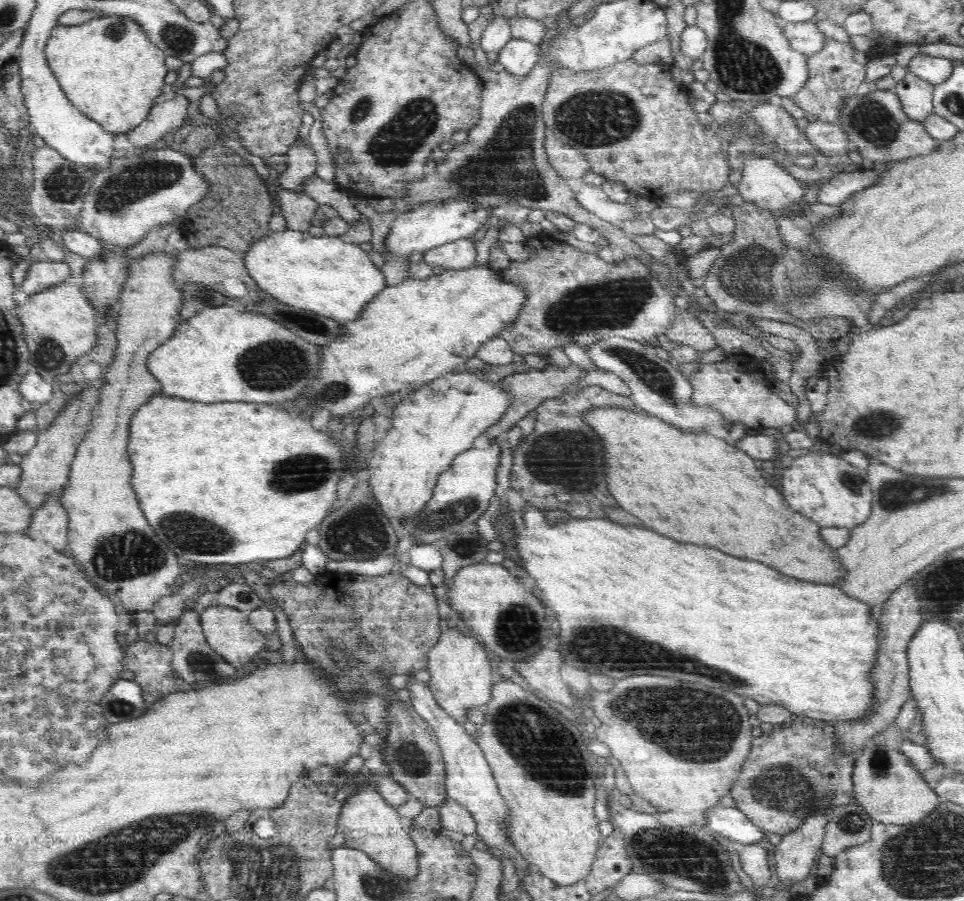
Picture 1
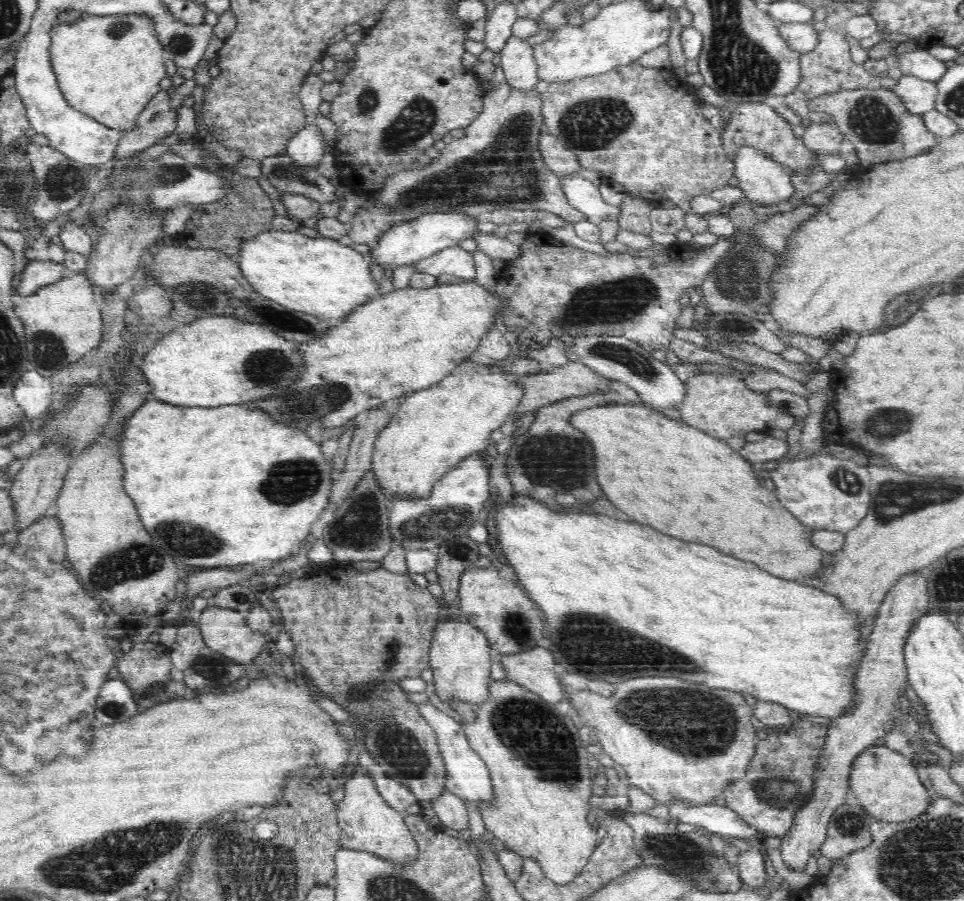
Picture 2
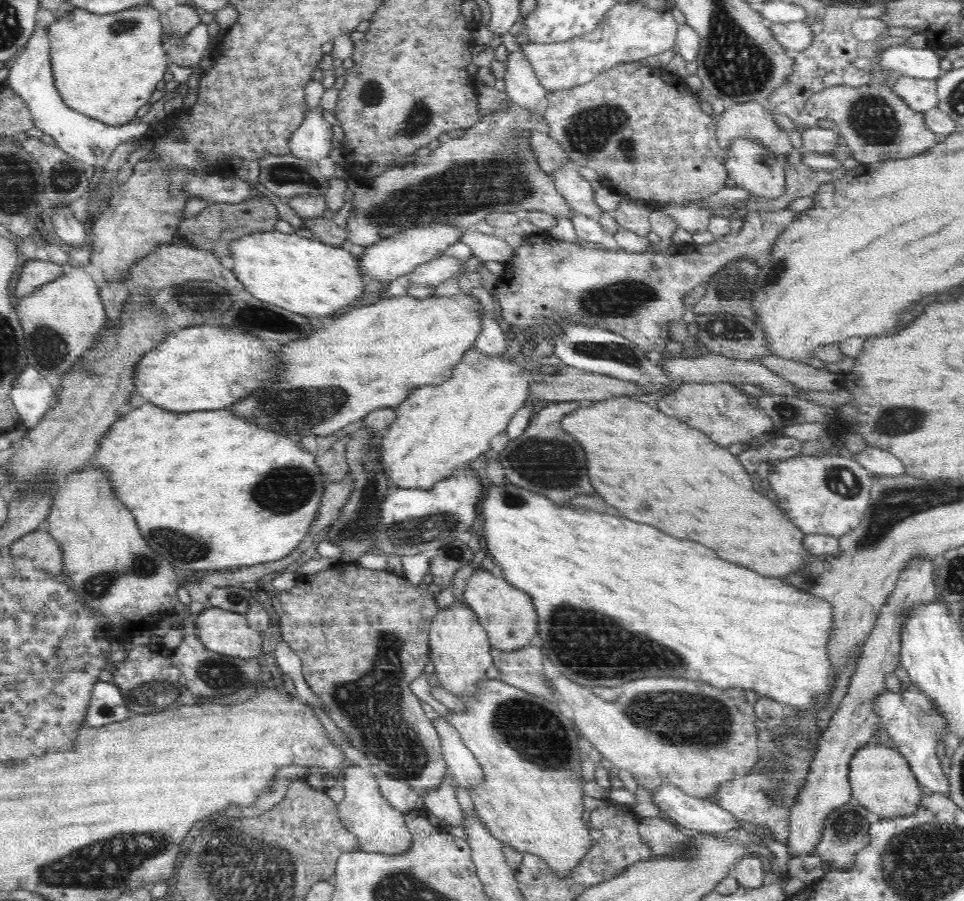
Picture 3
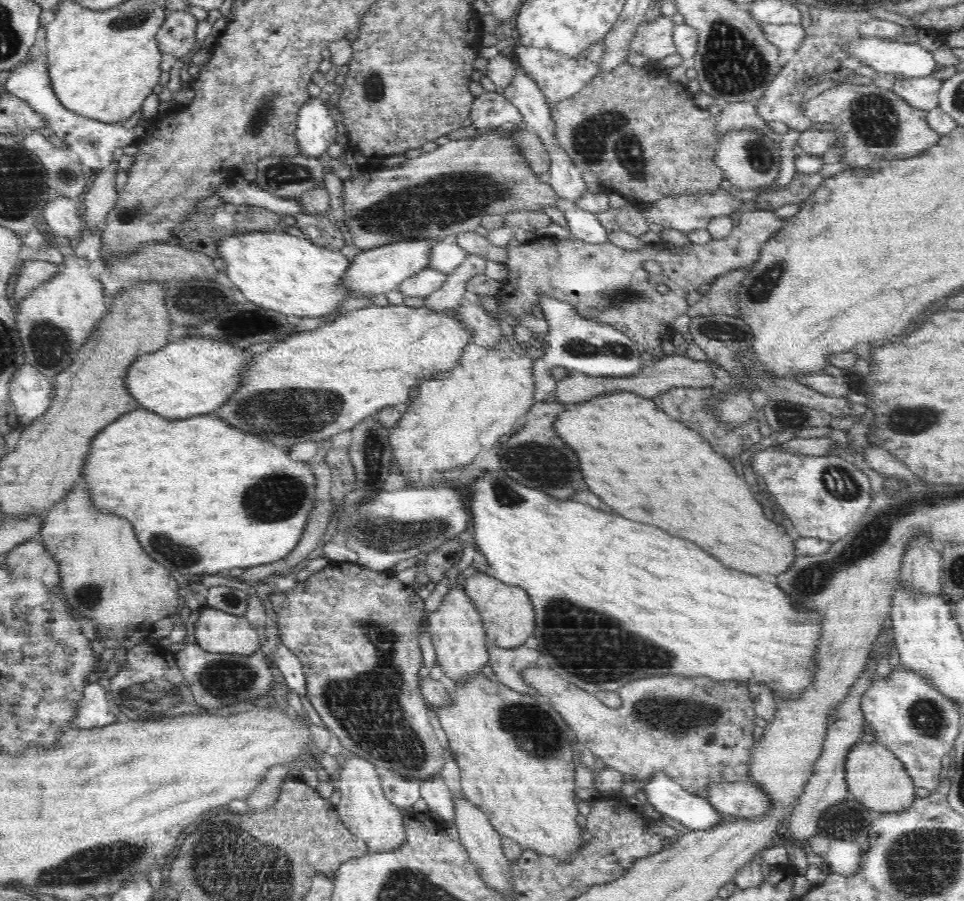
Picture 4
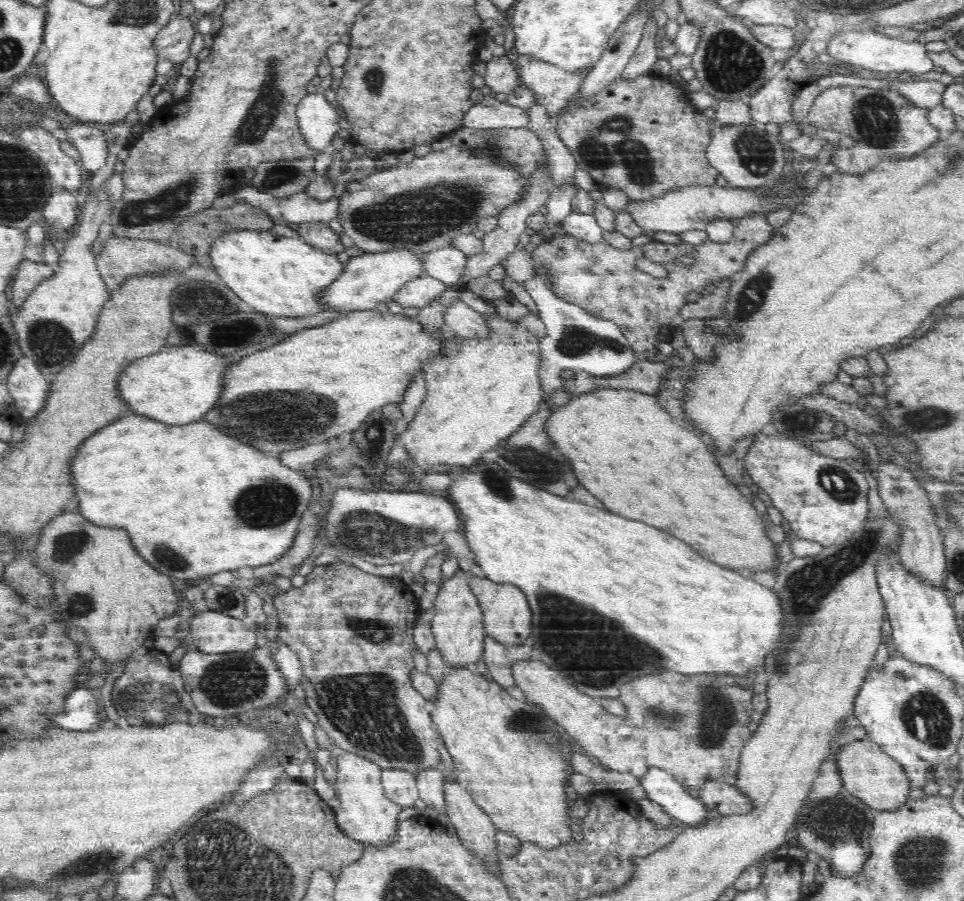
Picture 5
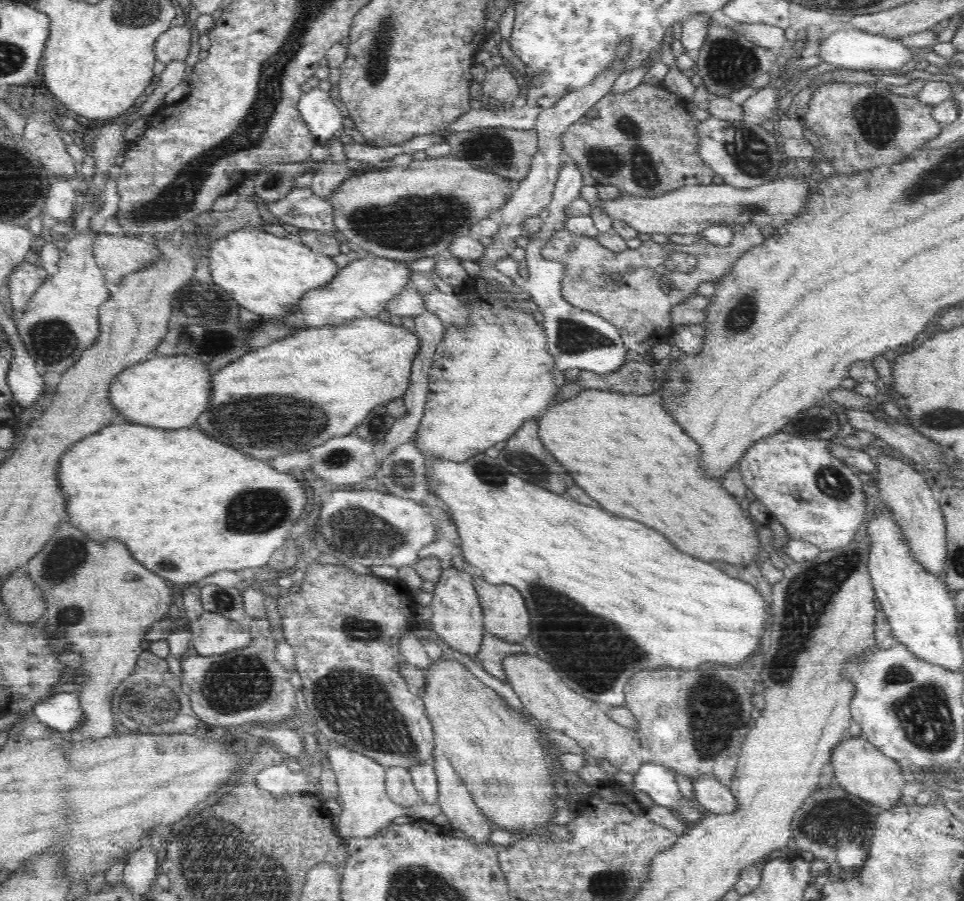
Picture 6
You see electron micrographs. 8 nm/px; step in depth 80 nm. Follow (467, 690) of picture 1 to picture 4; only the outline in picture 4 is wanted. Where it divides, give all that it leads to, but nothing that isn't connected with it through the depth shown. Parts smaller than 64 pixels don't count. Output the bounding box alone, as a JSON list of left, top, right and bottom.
[429,565,490,684]

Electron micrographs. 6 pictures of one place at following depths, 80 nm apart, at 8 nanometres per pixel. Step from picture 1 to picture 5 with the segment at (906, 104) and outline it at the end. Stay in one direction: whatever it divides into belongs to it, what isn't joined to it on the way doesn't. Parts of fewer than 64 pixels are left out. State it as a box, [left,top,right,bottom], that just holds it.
[891,79,946,109]

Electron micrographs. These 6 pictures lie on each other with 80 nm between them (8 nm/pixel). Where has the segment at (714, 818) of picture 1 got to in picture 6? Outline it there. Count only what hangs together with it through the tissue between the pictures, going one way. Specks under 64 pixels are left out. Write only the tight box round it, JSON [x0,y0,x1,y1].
[632,764,707,825]

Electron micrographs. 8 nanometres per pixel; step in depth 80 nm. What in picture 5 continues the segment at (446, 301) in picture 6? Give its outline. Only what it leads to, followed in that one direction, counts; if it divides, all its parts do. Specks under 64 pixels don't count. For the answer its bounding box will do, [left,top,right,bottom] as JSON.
[446,299,489,339]

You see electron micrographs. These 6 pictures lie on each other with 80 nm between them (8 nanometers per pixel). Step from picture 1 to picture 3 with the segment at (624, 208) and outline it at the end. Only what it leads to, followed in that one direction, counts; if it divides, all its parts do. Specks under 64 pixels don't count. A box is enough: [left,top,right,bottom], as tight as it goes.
[553,162,604,218]

